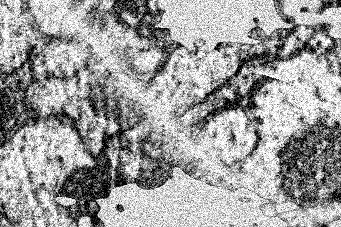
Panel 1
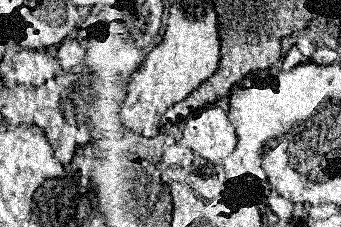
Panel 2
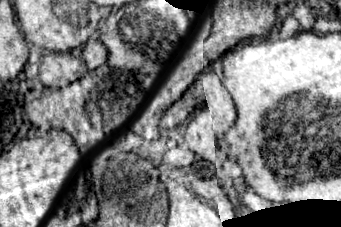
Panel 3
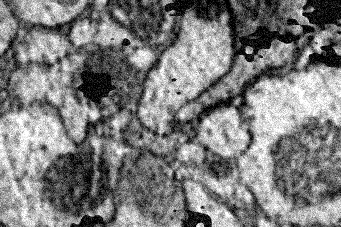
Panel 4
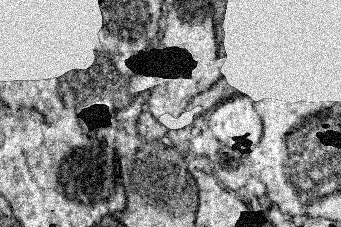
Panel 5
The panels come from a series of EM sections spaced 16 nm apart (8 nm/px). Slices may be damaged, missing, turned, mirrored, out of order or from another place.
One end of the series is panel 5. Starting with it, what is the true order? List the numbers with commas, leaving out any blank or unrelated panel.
5, 3, 2, 4, 1

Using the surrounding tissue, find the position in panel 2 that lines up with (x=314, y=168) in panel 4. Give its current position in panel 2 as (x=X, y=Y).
(x=327, y=146)

